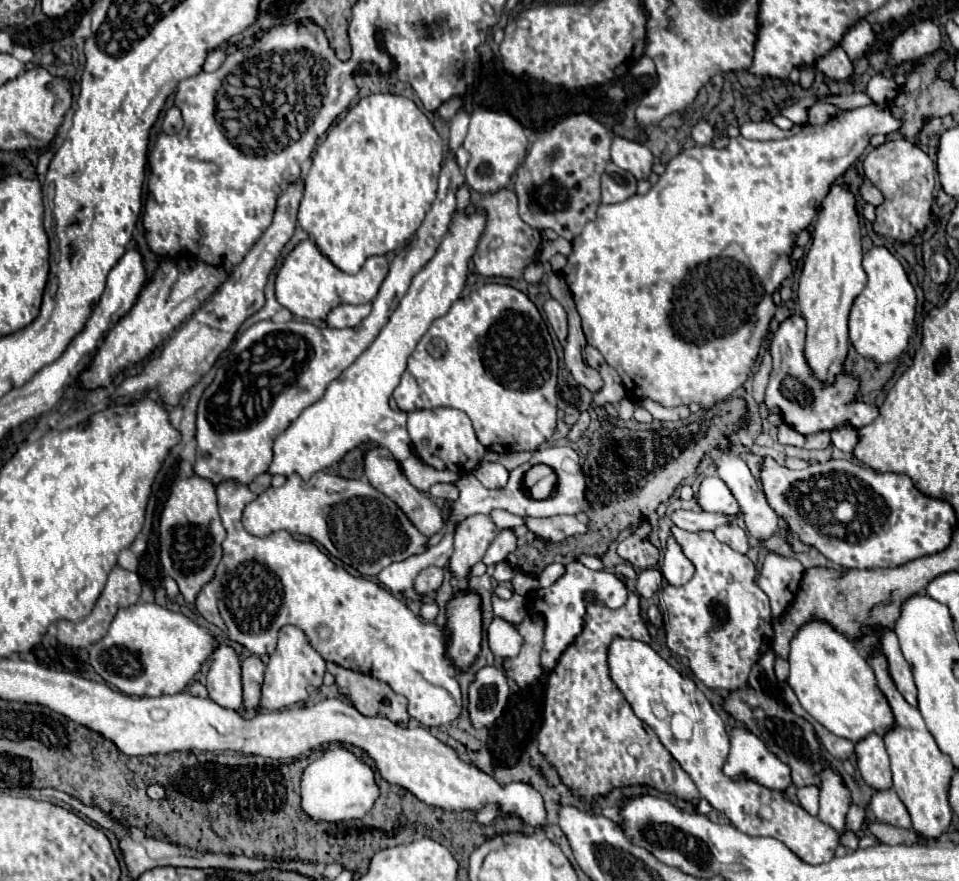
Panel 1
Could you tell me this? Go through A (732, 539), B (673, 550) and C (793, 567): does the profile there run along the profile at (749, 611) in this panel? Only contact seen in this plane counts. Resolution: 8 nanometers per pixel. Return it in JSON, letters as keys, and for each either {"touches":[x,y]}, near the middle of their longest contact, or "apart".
{"A":{"touches":[727,545]},"B":{"touches":[690,563]},"C":{"touches":[765,594]}}

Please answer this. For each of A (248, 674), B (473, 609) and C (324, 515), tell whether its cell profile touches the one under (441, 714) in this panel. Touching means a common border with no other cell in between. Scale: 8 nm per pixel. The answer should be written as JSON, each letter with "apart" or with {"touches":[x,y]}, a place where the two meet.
{"A":{"touches":[256,654]},"B":{"touches":[445,650]},"C":{"touches":[255,534]}}

